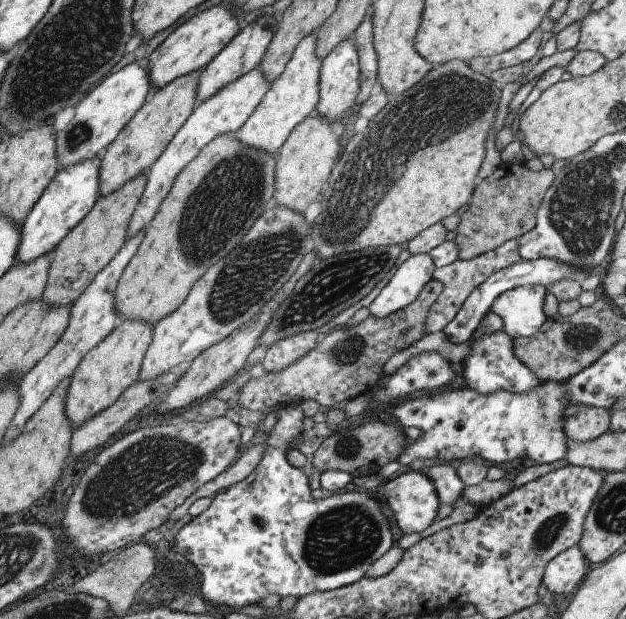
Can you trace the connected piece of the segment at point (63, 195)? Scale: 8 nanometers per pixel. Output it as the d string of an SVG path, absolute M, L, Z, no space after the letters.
M105 151L99 156L71 164L57 171L57 176L45 188L20 228L21 242L17 248L16 260L21 264L31 264L41 256L52 253L57 245L91 212L99 194L100 163Z

